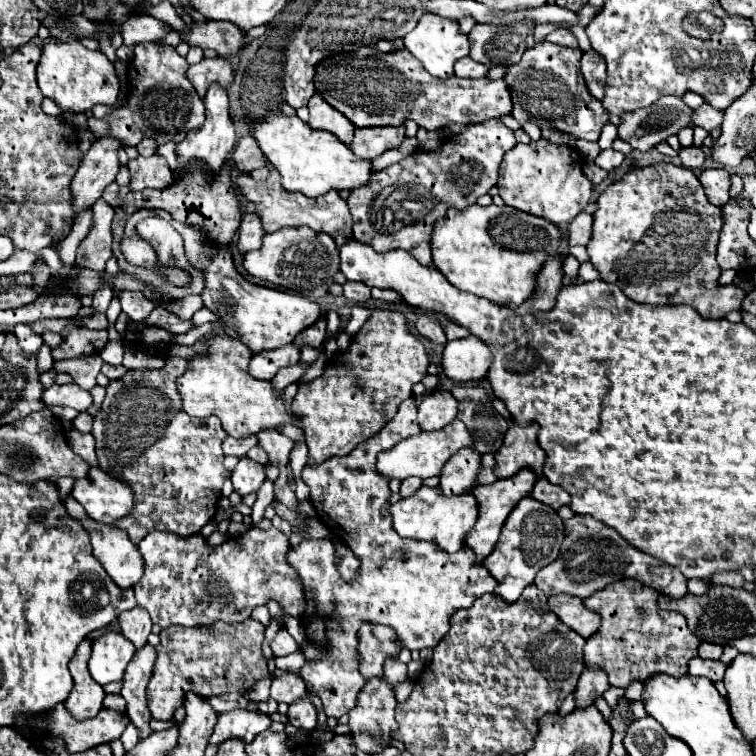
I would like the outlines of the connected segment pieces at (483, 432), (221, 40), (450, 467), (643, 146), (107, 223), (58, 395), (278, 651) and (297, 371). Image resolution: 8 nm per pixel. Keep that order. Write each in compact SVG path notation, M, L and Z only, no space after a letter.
M486 380L474 386L454 386L454 398L460 402L458 418L466 424L474 438L474 450L480 454L496 452L502 446L504 432L508 430L508 422L494 410L492 406L492 390Z
M208 22L202 26L192 26L190 34L182 34L182 40L190 46L212 48L218 56L234 56L244 46L244 32L234 26L234 22Z
M470 448L458 450L440 472L440 488L446 496L456 496L474 490L482 470L482 456Z
M662 96L648 108L620 116L618 136L636 150L650 150L672 134L690 124L694 110L678 96Z
M102 198L92 207L93 223L90 234L82 240L78 248L78 266L86 266L92 270L102 270L106 260L112 256L112 231L111 223L114 217L114 210Z
M66 384L66 386L50 386L44 390L42 400L46 406L68 406L78 412L84 412L92 404L92 394L78 384Z
M280 630L276 634L276 638L272 640L270 644L273 655L276 657L282 657L289 654L294 654L294 652L300 652L300 646L298 642L286 632L286 630Z
M294 364L294 366L288 366L288 368L282 368L274 378L272 378L272 384L280 390L280 388L286 388L290 382L296 382L300 380L300 376L304 376L308 372L310 364Z

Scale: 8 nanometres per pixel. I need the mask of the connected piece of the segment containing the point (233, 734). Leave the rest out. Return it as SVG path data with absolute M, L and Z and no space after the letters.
M236 708L218 716L214 734L210 736L210 744L220 744L228 738L242 738L244 742L252 742L256 734L268 730L272 718L260 710Z

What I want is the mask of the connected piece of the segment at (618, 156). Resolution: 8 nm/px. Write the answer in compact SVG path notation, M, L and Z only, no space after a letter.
M608 148L608 150L602 150L602 152L596 156L594 162L598 164L600 168L604 168L604 170L610 172L610 170L614 170L616 166L620 166L622 160L624 160L624 154L622 154L622 152L616 152L616 150Z

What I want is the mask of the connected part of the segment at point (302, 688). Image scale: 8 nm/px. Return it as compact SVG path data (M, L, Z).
M282 674L282 676L276 676L272 680L272 688L270 688L270 696L278 702L286 702L286 704L292 704L294 700L302 698L306 694L306 684L304 680L298 676L298 674Z

